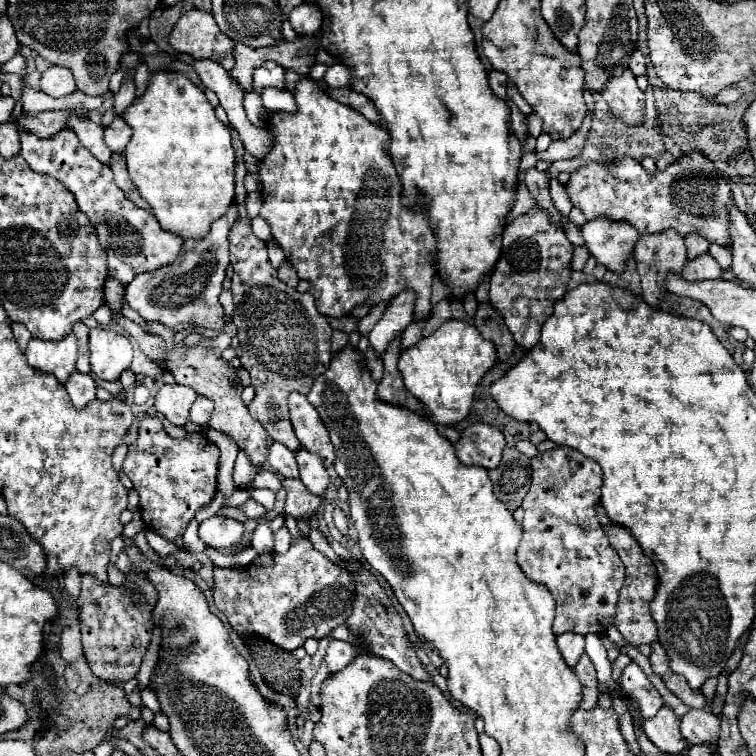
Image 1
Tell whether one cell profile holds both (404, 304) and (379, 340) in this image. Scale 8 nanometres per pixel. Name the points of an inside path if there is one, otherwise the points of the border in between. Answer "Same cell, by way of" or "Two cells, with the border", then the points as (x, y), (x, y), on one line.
Same cell, by way of (396, 322)

